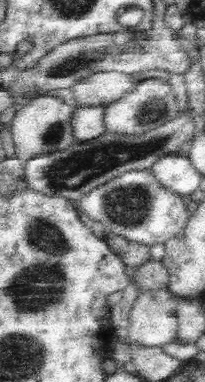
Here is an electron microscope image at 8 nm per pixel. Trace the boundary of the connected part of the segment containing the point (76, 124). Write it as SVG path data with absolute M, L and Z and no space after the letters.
M103 106L73 108L71 127L74 142L97 139L104 132Z

